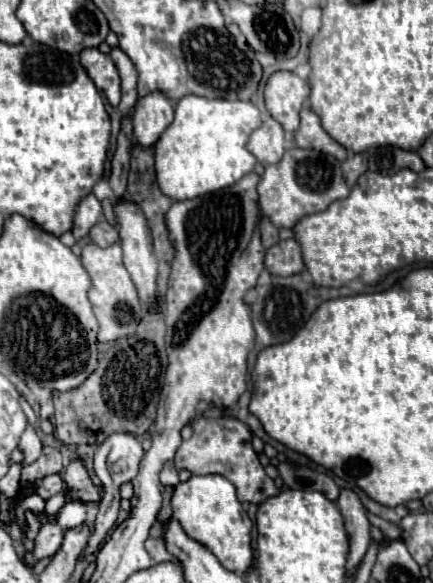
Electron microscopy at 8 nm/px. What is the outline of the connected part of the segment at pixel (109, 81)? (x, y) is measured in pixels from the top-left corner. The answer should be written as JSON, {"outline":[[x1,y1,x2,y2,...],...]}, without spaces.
{"outline":[[83,49,81,63,87,75,97,85,97,89,101,89,109,99,109,103,117,109,121,101,121,81,119,81,119,73,113,59,101,53,99,49]]}

